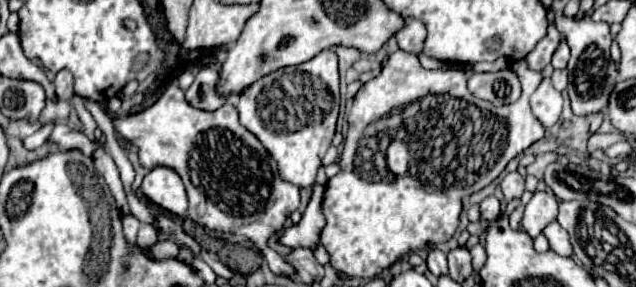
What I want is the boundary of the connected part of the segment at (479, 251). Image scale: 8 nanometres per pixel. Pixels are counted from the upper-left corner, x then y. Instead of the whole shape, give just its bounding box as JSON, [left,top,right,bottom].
[469,245,487,271]

